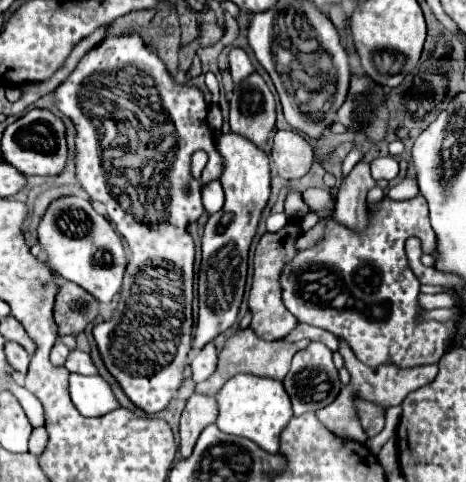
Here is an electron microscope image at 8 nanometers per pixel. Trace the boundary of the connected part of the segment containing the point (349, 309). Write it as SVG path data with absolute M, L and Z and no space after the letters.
M419 194L417 198L413 200L405 200L405 202L395 202L391 198L383 198L381 202L375 204L375 208L371 210L369 208L369 224L363 232L353 232L351 228L347 228L345 224L333 220L333 218L327 218L325 222L325 234L323 238L307 248L307 250L299 250L297 256L293 256L293 260L289 264L285 264L285 268L281 270L281 296L283 296L283 304L285 308L297 318L297 322L301 324L309 324L309 326L317 326L317 328L323 328L331 334L335 334L337 338L343 338L349 348L353 350L353 354L367 366L381 366L385 362L391 362L391 364L397 364L399 368L415 368L415 366L423 366L423 364L437 364L441 360L441 356L445 354L445 340L449 338L449 326L443 324L443 322L435 322L435 320L419 320L419 314L423 312L423 308L419 306L419 280L417 276L411 272L409 268L409 262L407 262L407 256L405 256L405 240L409 236L417 236L421 240L421 248L425 254L435 254L437 252L437 236L429 224L429 212L427 212L427 200Z

